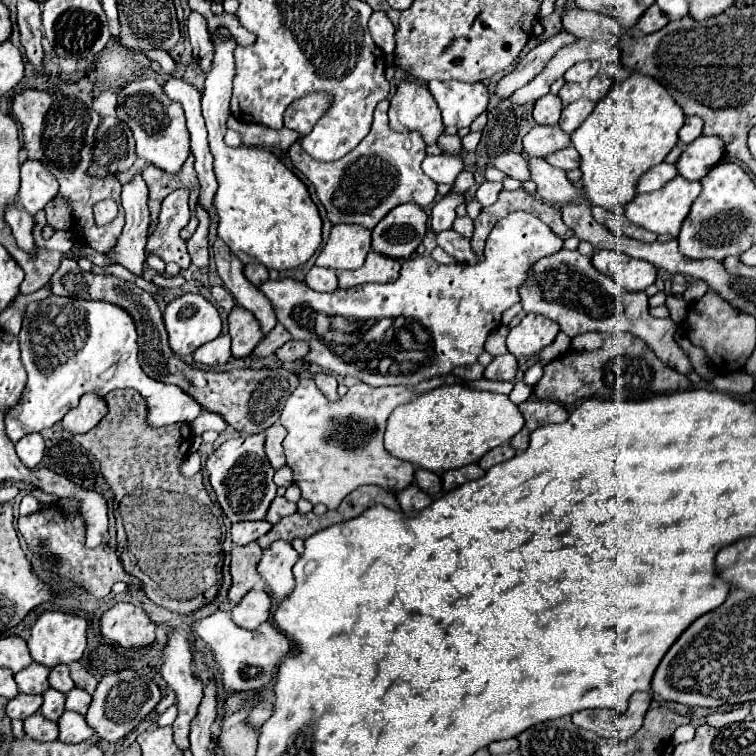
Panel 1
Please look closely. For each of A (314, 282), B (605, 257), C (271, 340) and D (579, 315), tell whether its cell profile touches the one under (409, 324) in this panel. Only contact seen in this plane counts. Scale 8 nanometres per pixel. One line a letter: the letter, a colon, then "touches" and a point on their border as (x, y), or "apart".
A: touches (318, 291)
B: apart
C: touches (286, 329)
D: touches (530, 268)

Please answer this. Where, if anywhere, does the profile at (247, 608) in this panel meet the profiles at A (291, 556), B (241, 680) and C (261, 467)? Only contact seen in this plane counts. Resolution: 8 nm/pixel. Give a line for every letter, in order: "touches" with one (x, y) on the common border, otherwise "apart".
A: touches (268, 591)
B: touches (243, 627)
C: apart

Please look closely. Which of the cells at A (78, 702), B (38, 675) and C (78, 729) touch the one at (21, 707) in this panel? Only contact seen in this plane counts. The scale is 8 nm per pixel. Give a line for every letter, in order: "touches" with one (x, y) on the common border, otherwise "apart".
A: apart
B: touches (30, 694)
C: apart

